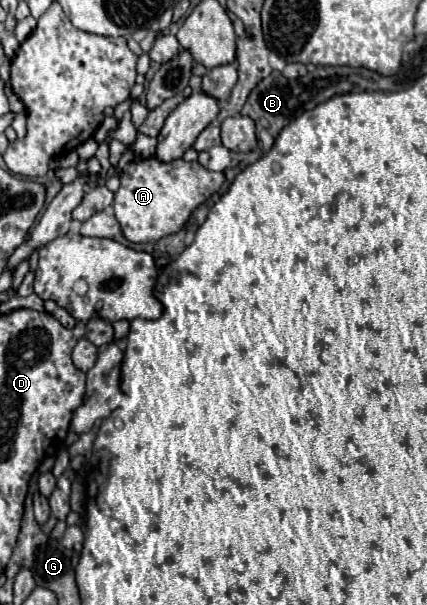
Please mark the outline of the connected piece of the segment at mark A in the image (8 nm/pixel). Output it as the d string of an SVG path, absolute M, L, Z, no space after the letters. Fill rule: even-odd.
M157 156L135 158L127 164L119 192L115 194L115 218L129 242L155 242L163 236L179 232L191 212L215 194L223 180L223 172L207 170L199 162L185 162L183 158L161 162Z

